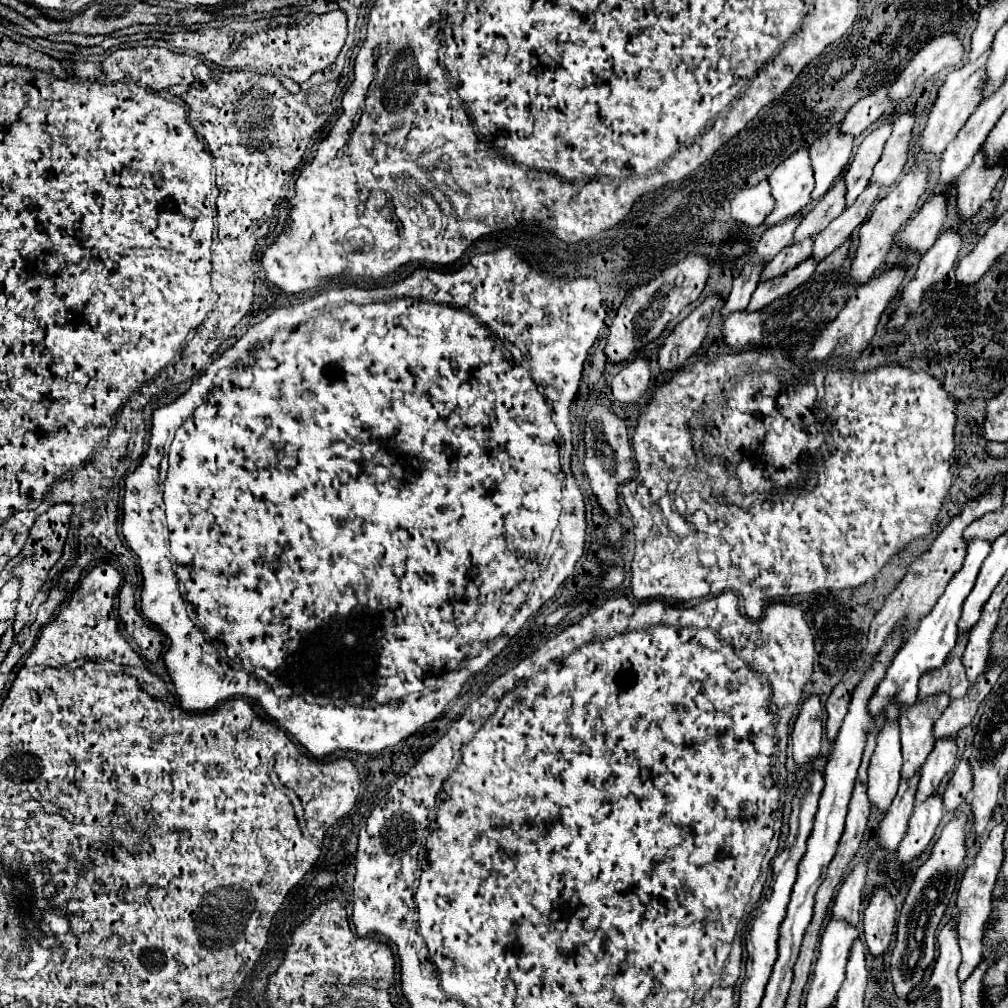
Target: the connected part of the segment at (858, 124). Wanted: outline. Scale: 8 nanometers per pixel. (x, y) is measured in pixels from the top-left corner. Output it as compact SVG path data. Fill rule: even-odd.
M880 87L872 95L860 99L856 105L850 107L850 111L846 113L846 119L842 121L840 131L850 133L852 137L858 137L872 123L876 123L882 117L882 113L888 109L888 105L890 105L890 99L886 95L886 87Z

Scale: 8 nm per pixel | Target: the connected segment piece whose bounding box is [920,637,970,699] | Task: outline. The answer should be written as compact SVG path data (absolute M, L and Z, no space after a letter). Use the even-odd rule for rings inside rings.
M960 637L960 641L956 643L956 647L950 653L948 663L944 665L944 669L926 673L920 679L920 699L930 697L930 695L950 695L950 699L960 699L964 697L966 689L970 687L966 675L964 675L964 667L960 663L960 657L964 653L968 637Z

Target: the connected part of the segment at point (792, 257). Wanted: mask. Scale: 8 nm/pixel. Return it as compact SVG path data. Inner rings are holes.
M804 239L798 245L788 245L778 253L762 271L760 281L768 281L770 277L782 277L784 273L792 271L800 261L806 261L812 255L812 239Z

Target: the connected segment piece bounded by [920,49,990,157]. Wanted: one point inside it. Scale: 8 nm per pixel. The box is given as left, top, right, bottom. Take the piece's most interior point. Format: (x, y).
(957, 98)

